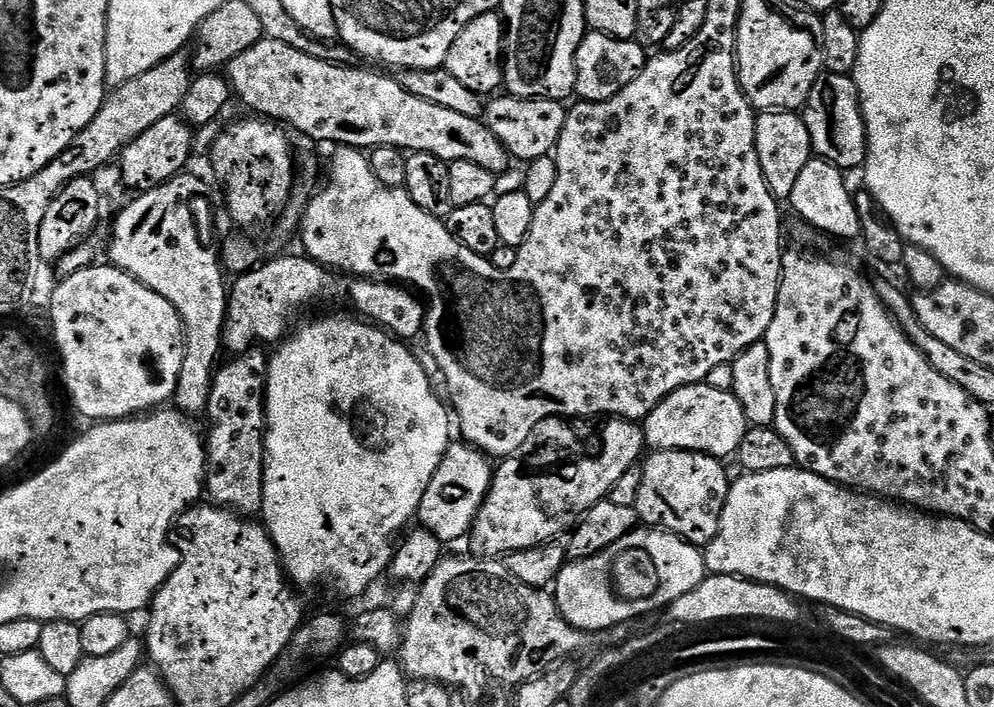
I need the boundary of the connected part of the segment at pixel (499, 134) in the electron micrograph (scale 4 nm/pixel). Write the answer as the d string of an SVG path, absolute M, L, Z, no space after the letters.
M503 95L492 98L497 100L489 99L482 113L484 124L492 131L494 138L502 142L509 157L516 159L517 156L521 162L549 155L555 149L568 117L565 105L559 100L523 100L520 96Z

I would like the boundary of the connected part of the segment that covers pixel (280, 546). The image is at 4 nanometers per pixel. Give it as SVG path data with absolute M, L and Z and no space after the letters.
M355 315L349 316L324 316L321 320L312 320L309 324L304 324L296 333L285 335L284 339L279 341L276 353L271 353L268 362L268 386L264 390L264 506L262 509L262 523L268 529L268 537L272 540L272 545L276 547L280 554L280 562L284 566L284 571L293 585L308 588L311 584L320 584L323 580L329 580L330 583L336 584L336 588L344 596L360 596L376 579L387 573L388 564L392 561L394 551L394 539L392 535L403 533L409 527L408 519L415 517L420 510L422 502L422 494L426 490L426 486L430 482L430 478L434 478L434 470L438 470L438 466L444 457L444 451L448 449L450 437L448 437L448 416L450 420L449 409L436 398L436 392L432 389L432 384L428 381L428 376L424 373L422 365L416 361L416 356L412 352L408 352L409 345L403 340L397 340L390 332L384 331L383 328L363 319L357 318Z

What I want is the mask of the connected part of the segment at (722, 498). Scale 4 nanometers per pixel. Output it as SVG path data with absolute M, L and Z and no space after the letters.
M652 452L642 464L642 486L638 490L635 507L637 517L645 525L672 532L691 544L707 546L716 537L720 512L724 508L730 487L730 475L720 464L723 463L717 457L705 456L702 452Z

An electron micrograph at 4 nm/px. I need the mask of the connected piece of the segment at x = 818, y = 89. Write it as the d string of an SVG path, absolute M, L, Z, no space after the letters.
M821 72L814 86L810 86L802 115L806 130L810 130L812 151L819 159L830 162L841 170L863 169L864 160L868 157L868 135L860 109L860 95L851 76Z

